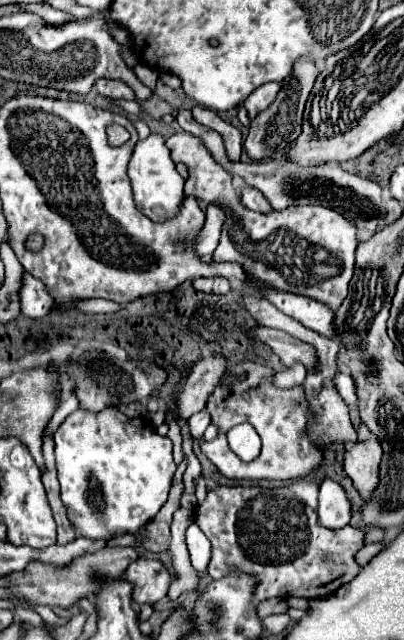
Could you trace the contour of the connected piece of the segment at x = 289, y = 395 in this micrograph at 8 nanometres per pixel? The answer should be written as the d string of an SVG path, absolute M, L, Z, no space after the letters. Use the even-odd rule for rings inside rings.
M244 361L226 371L226 375L218 381L218 387L210 393L206 411L212 417L212 425L218 427L218 437L210 443L202 439L200 449L224 477L248 481L258 479L288 481L296 477L306 477L308 473L322 465L322 449L314 447L314 443L310 443L310 435L306 435L310 411L306 411L306 403L302 403L302 385L280 389L274 383L274 377L276 377L274 369L254 361ZM242 375L246 375L246 379L238 379ZM240 423L250 423L262 437L262 451L252 461L242 461L228 447L226 441L226 433Z

